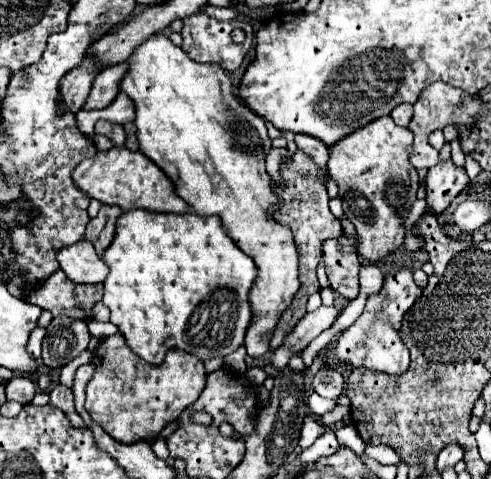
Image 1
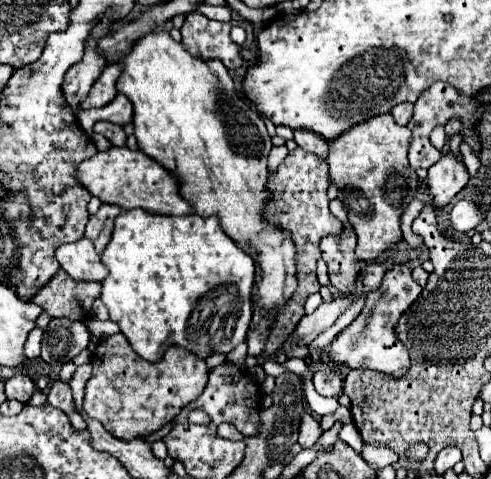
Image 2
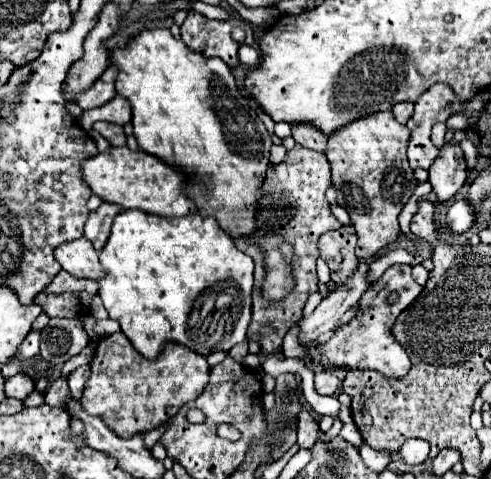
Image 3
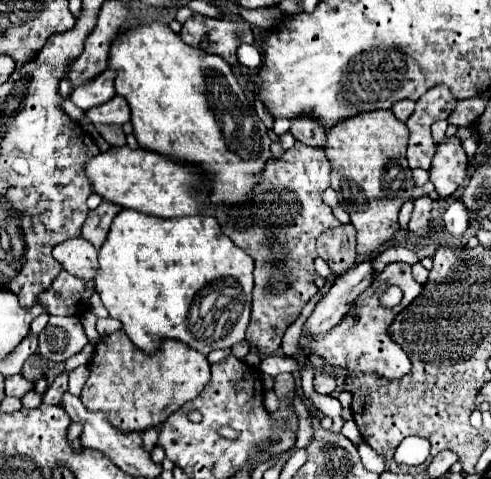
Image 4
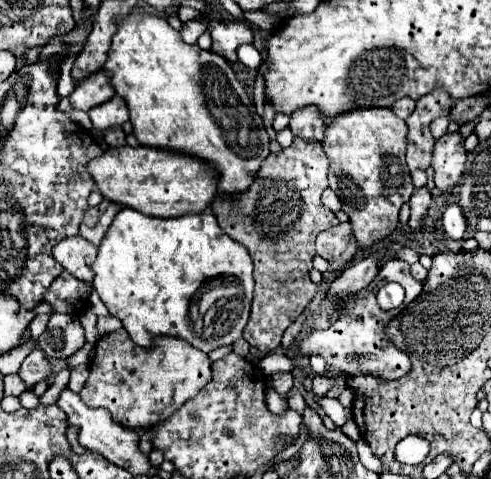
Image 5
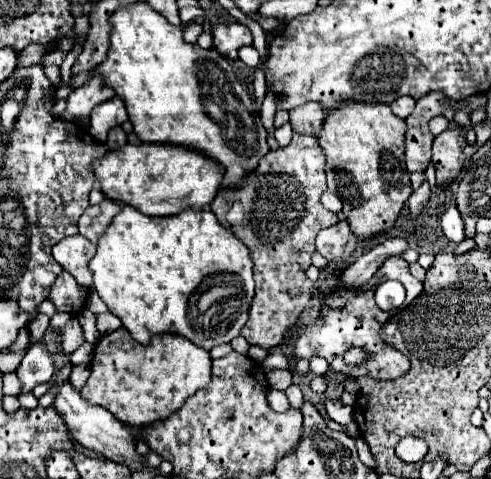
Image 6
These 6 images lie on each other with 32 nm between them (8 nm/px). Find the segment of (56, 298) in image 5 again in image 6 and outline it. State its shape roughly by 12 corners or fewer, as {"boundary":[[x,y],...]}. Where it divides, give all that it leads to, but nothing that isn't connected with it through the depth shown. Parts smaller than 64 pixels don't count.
{"boundary":[[62,272],[52,284],[50,300],[60,312],[86,308],[88,288]]}

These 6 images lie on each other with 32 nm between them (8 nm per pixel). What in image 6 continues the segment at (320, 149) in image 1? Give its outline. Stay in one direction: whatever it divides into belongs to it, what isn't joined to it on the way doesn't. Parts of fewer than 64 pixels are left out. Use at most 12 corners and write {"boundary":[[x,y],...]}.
{"boundary":[[308,102],[290,112],[300,134],[318,136],[324,110]]}

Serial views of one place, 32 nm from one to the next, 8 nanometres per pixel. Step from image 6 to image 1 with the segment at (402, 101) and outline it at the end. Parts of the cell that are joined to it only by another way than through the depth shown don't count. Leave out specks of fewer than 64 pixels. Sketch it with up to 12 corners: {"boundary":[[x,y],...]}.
{"boundary":[[400,104],[390,112],[398,126],[408,126],[412,104]]}

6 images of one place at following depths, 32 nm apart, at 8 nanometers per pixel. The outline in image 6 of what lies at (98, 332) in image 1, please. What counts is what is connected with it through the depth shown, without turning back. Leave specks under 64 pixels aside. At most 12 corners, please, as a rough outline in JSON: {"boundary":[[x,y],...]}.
{"boundary":[[112,312],[96,314],[100,334],[114,332],[122,322]]}

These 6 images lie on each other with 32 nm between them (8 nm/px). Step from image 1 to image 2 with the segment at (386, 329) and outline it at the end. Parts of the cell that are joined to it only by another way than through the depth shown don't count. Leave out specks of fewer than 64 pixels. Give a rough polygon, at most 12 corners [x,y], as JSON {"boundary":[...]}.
{"boundary":[[410,268],[384,274],[376,308],[336,334],[326,356],[340,366],[400,378],[400,314],[420,296]]}

